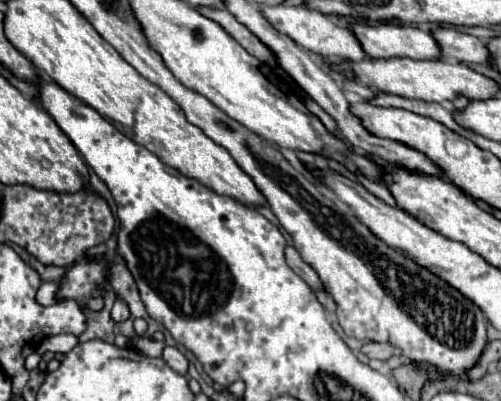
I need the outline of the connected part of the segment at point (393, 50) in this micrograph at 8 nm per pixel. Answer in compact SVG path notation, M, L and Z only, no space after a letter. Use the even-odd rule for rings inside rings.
M381 23L375 26L354 24L352 32L360 40L364 52L370 58L412 58L412 60L436 60L442 56L440 44L430 32L414 25Z

